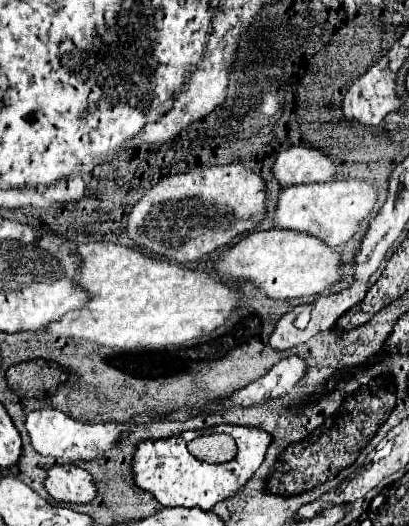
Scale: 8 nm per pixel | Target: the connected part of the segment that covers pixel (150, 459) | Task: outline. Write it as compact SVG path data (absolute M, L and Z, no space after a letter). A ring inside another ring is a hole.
M219 424L203 430L183 432L163 440L145 440L139 444L133 456L133 476L137 486L151 492L163 506L185 506L185 508L197 506L201 510L211 510L217 502L237 494L241 486L245 486L245 482L257 472L257 468L265 460L269 442L271 438L269 434L265 434L265 430L251 426L235 426L235 424ZM215 432L229 434L237 442L237 456L221 464L201 462L199 458L193 458L193 454L189 454L189 442L193 442L193 438Z

